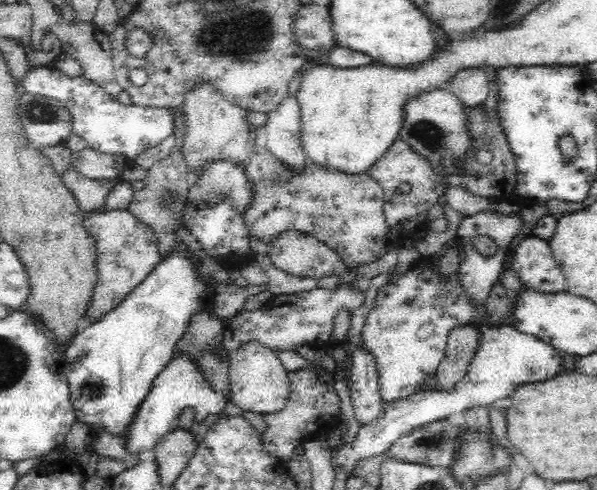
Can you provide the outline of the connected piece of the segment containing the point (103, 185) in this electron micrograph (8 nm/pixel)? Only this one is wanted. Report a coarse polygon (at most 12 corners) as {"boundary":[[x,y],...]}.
{"boundary":[[61,175],[84,216],[101,211],[114,180]]}

